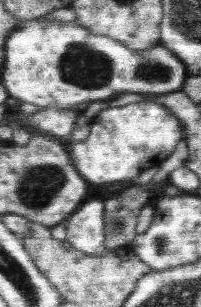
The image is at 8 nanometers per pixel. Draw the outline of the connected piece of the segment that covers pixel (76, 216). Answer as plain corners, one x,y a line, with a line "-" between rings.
89,197
66,221
65,240
89,255
107,252
104,232
105,207
101,197

